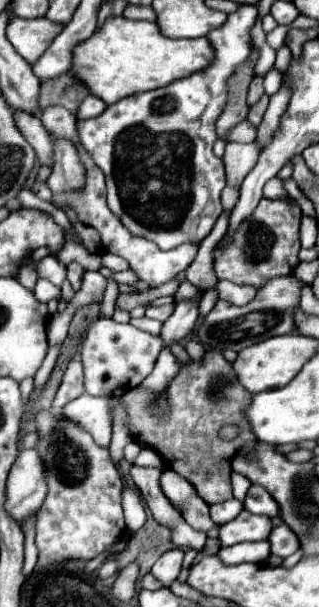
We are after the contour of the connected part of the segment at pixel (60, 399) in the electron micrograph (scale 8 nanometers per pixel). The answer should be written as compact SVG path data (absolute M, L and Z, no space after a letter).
M74 359L74 361L70 361L70 365L62 377L62 385L54 397L52 407L56 411L60 411L66 403L80 397L82 393L84 393L84 371L82 371L82 363L78 359Z

